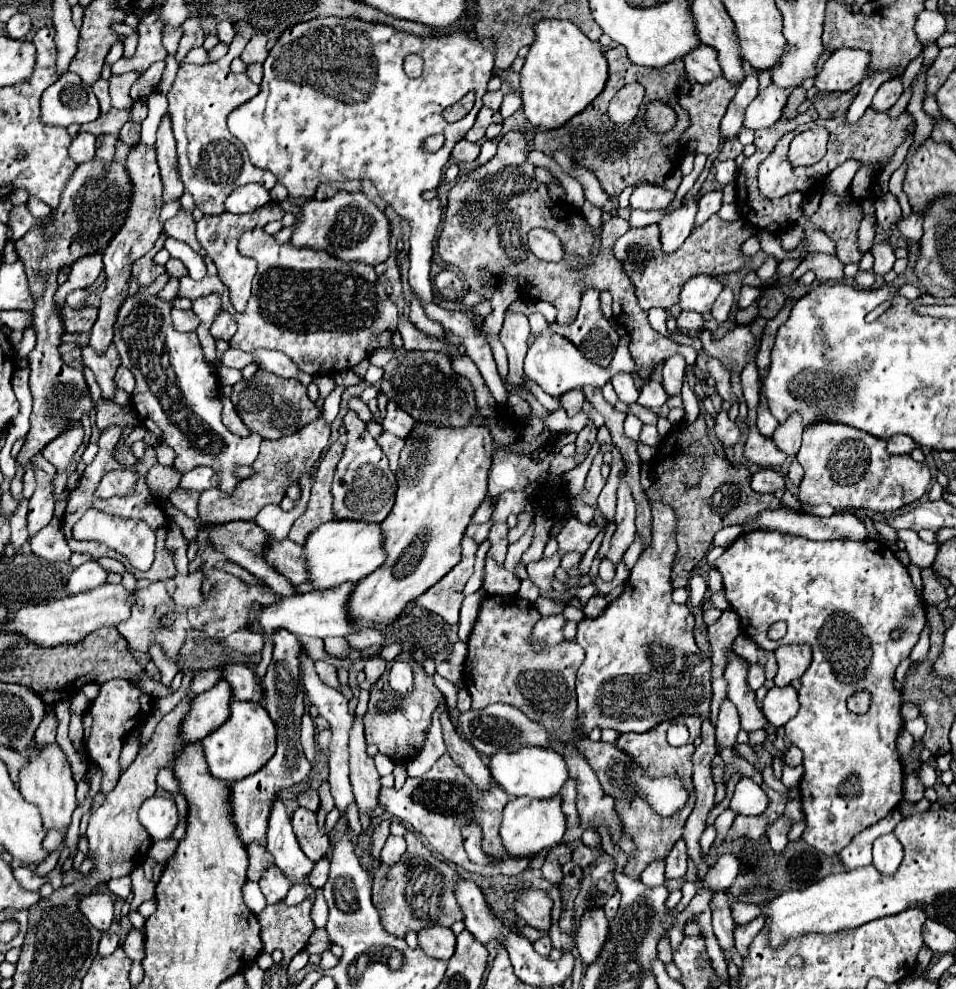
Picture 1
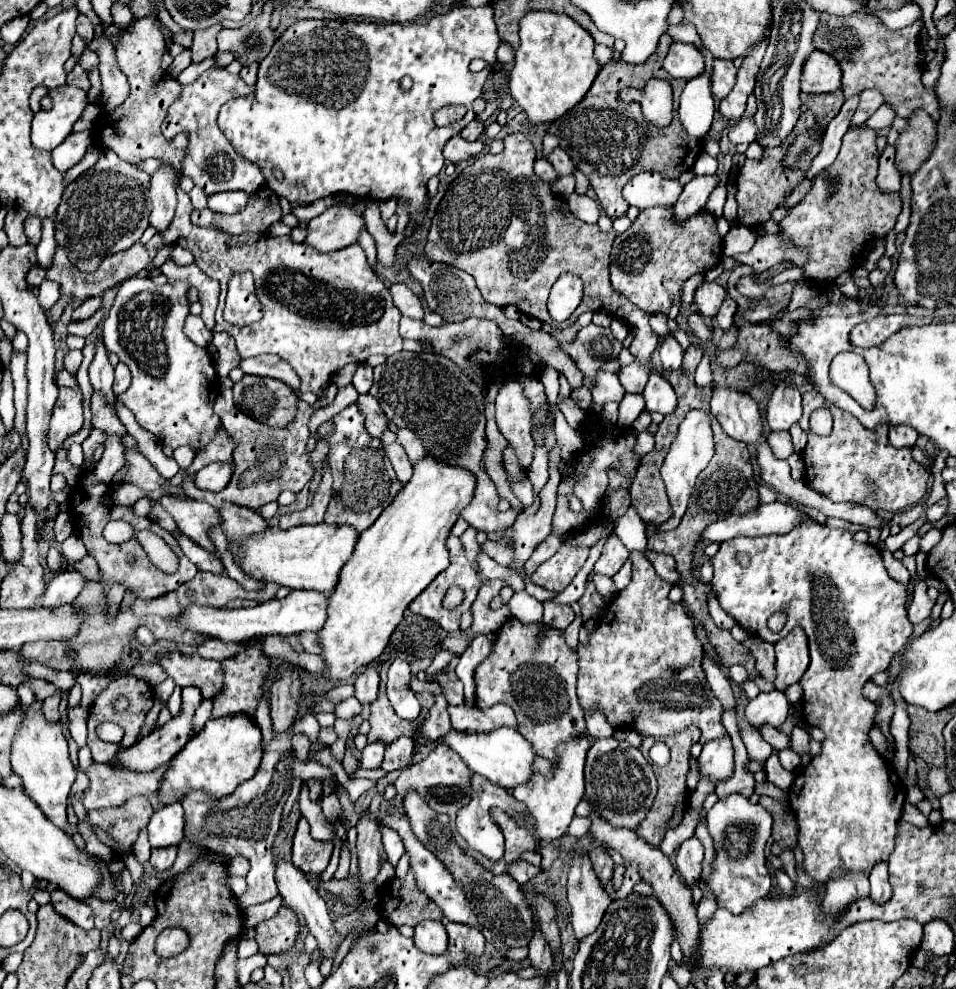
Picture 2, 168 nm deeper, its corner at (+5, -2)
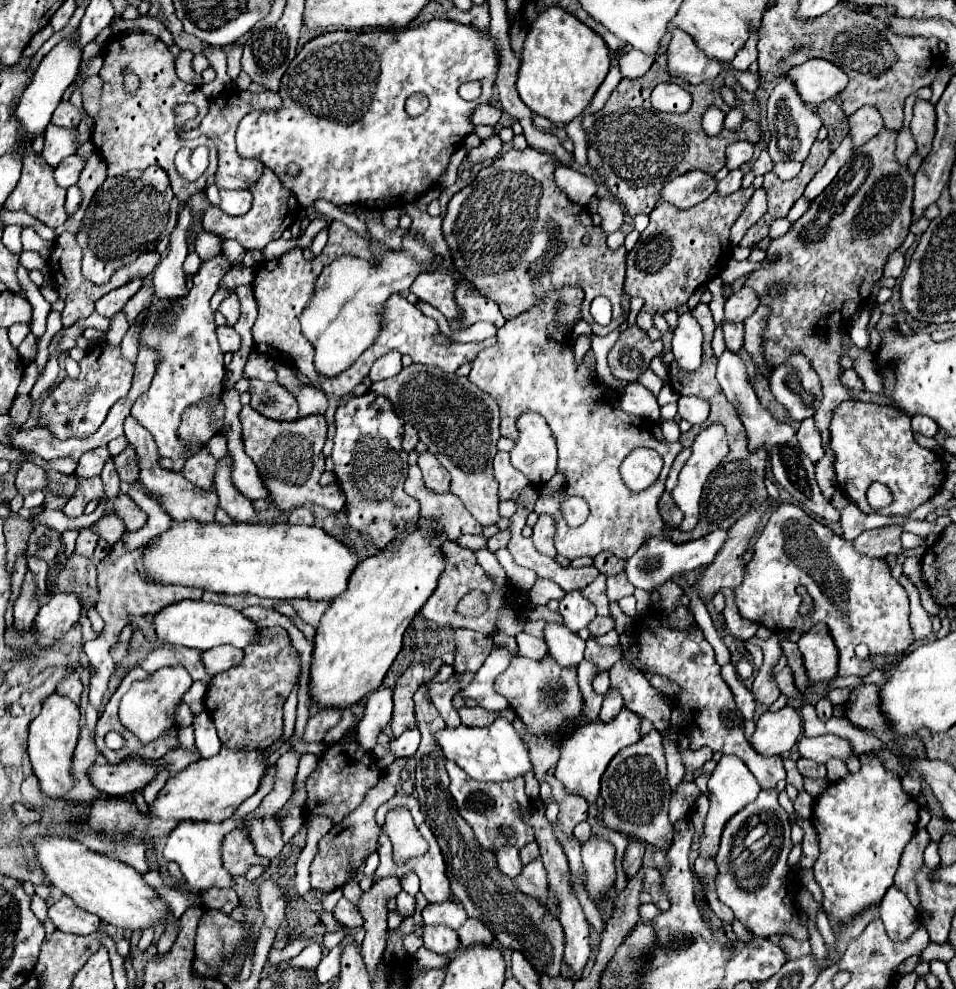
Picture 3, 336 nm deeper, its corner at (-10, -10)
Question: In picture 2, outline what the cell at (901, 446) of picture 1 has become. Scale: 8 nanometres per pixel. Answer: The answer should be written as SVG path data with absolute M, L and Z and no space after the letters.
M898 424L898 426L890 428L890 444L896 448L914 446L916 440L918 440L918 432L912 430L912 426L908 426L908 424Z

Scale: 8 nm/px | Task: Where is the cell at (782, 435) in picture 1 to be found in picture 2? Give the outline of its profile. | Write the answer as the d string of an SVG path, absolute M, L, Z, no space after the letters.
M778 380L766 410L770 430L788 430L794 422L798 422L802 416L800 400L802 398L796 384L788 380Z

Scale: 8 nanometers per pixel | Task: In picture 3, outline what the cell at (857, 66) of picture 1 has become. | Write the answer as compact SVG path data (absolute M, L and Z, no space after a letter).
M811 58L801 66L793 66L789 70L789 78L793 80L805 104L821 104L829 98L835 98L849 82L841 68L821 58Z

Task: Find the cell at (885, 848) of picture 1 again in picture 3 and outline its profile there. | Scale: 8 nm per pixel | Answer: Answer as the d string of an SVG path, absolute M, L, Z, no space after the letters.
M891 886L885 892L879 904L879 916L891 940L907 940L907 936L921 926L917 910L911 906L905 892L901 892L897 886Z

